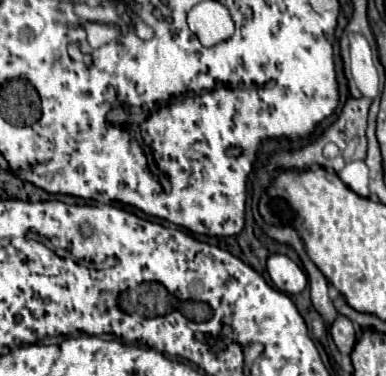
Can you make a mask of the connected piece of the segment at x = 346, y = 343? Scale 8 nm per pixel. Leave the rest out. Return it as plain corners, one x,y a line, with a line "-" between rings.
339,316
335,320
335,324
331,326
331,336
333,336
333,342
337,344
341,354
351,354
353,352
355,342
357,342
357,332
355,332
355,326
347,318

